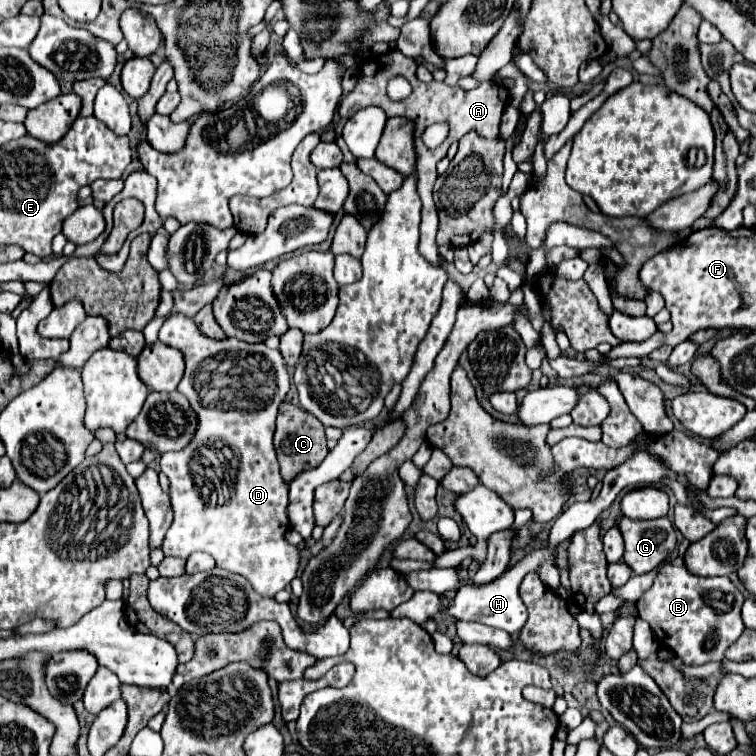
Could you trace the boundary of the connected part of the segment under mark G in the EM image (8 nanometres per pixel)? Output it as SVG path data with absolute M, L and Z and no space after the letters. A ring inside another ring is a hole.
M623 518L619 530L625 538L623 562L635 574L647 574L657 568L677 546L677 534L671 520L631 520Z

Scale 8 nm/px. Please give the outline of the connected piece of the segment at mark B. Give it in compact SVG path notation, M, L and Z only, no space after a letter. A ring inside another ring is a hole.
M663 564L653 586L637 600L637 614L649 622L655 640L661 648L669 648L685 666L699 666L705 662L721 662L725 650L743 634L741 620L743 594L727 576L701 578L691 574L685 566Z

